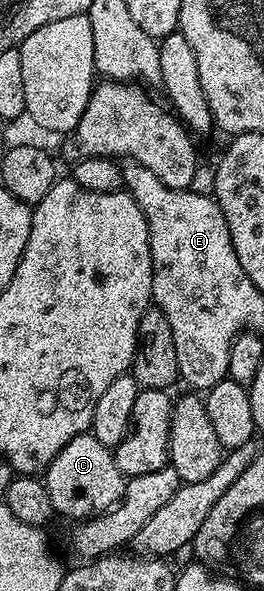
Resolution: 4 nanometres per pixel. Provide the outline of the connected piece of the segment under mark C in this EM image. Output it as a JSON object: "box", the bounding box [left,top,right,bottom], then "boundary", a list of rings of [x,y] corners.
{"box":[45,434,127,522],"boundary":[[[90,434],[73,438],[73,442],[53,458],[45,473],[45,483],[56,513],[60,517],[68,516],[71,522],[90,520],[98,513],[111,511],[123,499],[127,488],[127,480],[121,470],[117,470],[114,451],[101,446]]]}

